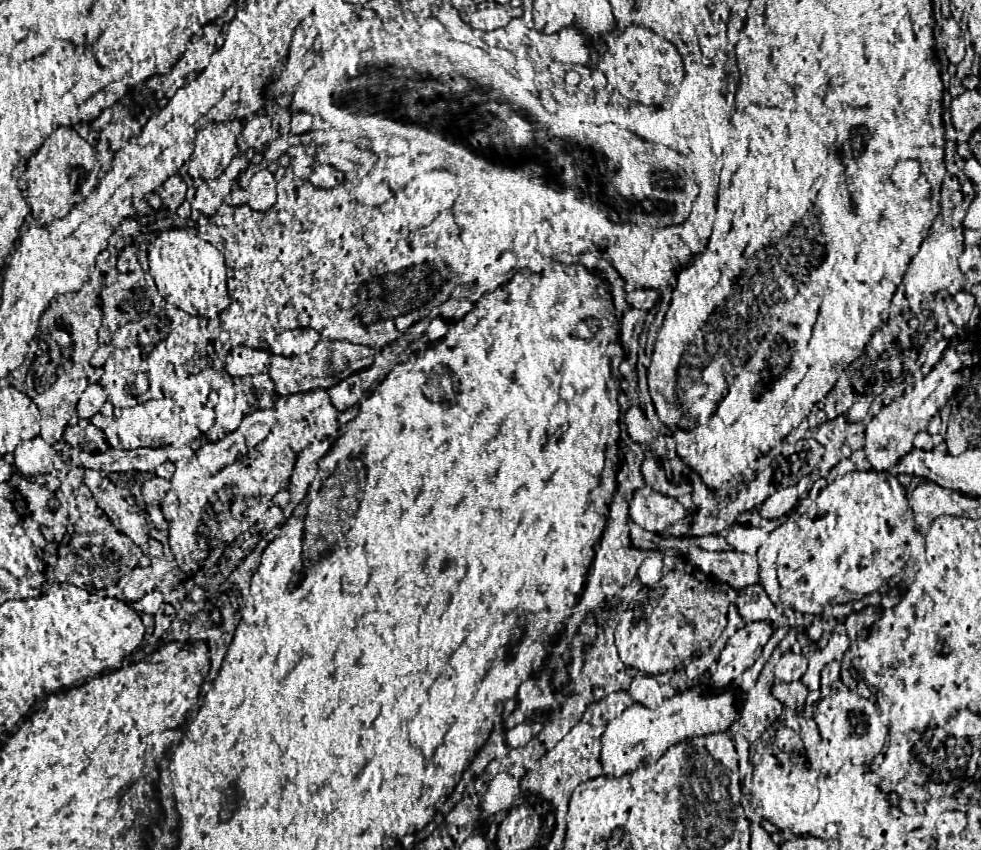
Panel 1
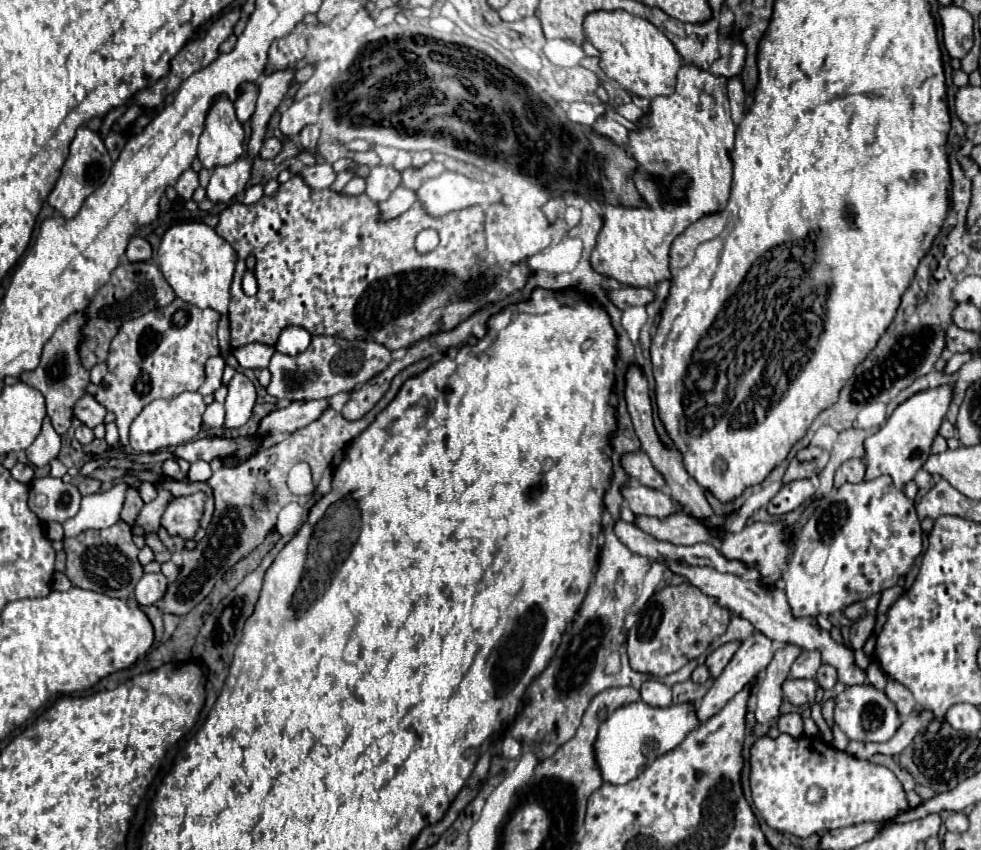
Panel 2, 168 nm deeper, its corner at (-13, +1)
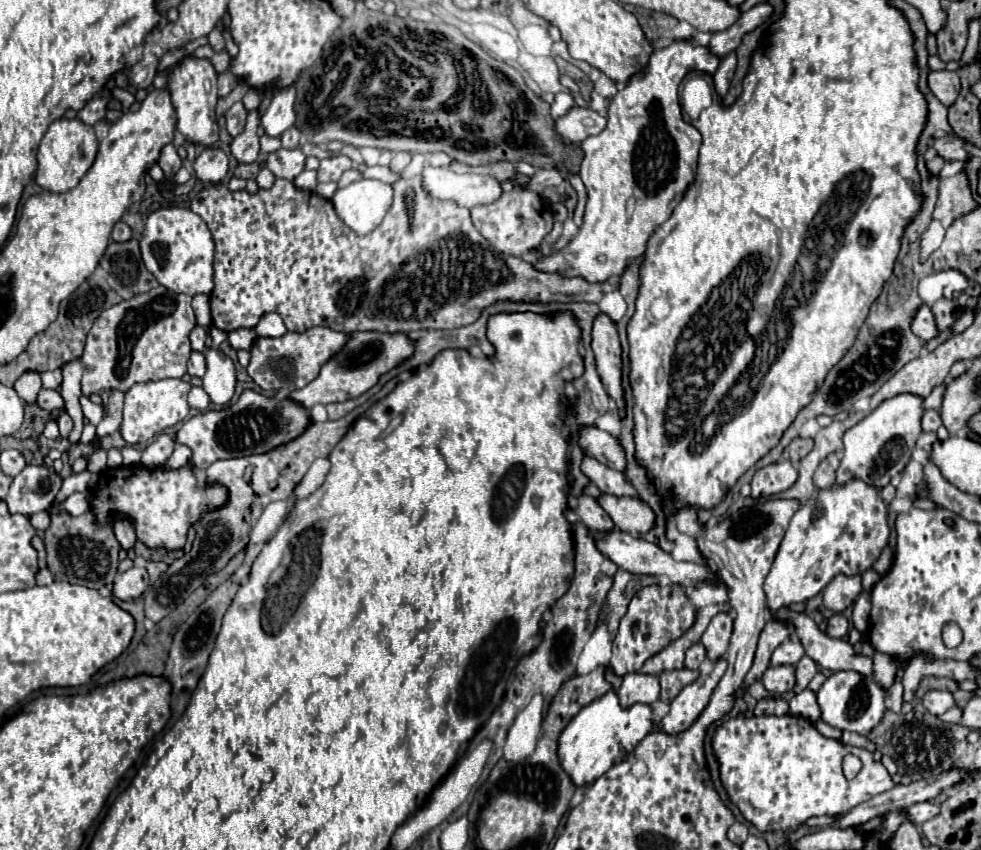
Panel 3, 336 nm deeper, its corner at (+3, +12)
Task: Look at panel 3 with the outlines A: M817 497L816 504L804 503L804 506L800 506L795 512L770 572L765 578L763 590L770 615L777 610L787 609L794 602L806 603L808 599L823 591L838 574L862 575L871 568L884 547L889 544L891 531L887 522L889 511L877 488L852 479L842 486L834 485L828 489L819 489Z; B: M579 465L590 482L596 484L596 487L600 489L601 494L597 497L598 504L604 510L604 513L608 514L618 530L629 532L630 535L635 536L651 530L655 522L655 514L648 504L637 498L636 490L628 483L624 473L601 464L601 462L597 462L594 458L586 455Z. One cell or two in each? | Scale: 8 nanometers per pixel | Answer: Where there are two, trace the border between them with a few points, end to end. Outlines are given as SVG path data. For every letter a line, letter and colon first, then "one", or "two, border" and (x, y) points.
A: one
B: two, border (601, 493), (619, 496), (636, 497)

